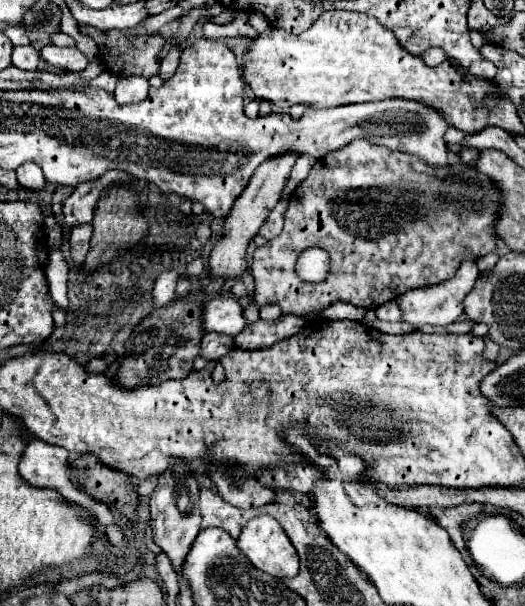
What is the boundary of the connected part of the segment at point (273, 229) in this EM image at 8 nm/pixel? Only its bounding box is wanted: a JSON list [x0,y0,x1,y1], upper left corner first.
[261,200,287,240]

